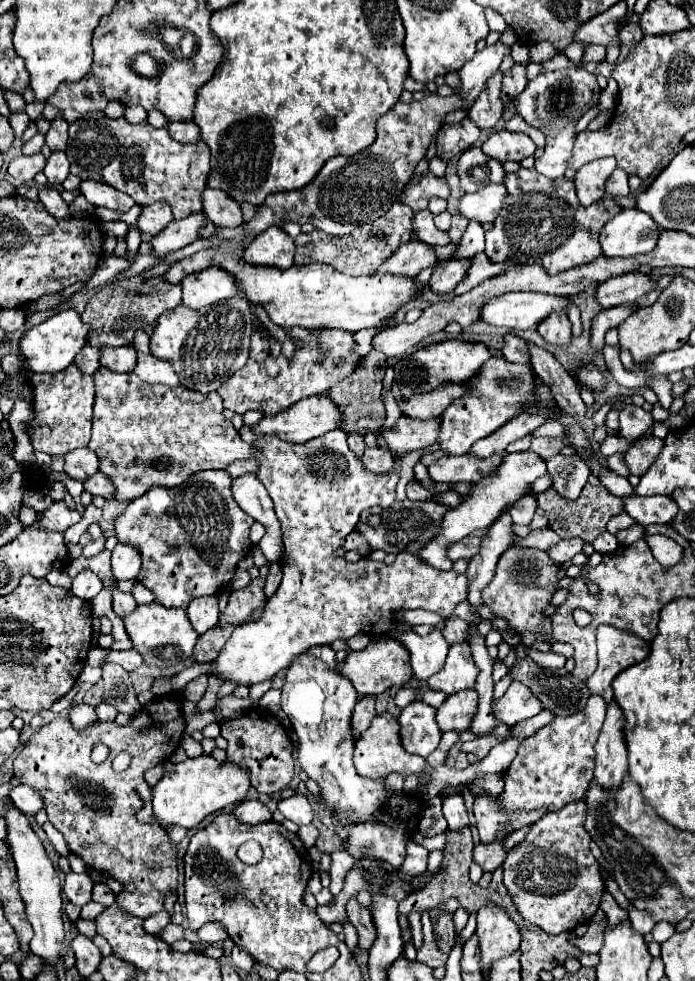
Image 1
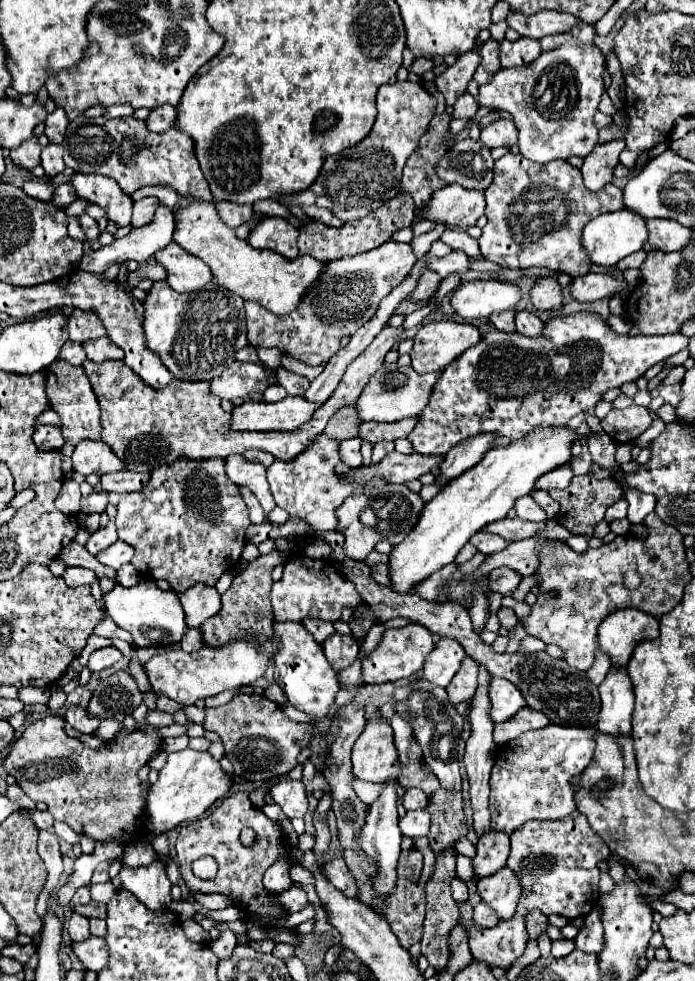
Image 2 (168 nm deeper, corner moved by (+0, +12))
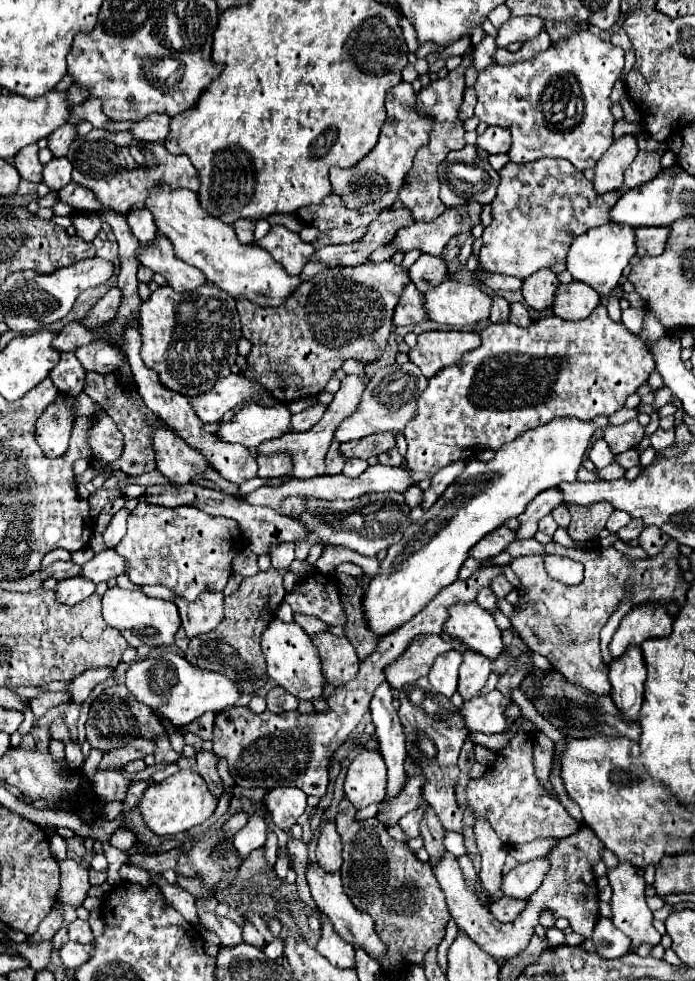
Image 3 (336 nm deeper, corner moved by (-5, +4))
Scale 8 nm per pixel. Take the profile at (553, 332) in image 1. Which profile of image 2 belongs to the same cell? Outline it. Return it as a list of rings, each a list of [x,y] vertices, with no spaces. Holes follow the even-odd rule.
[[[545,275],[531,287],[531,303],[539,311],[561,311],[561,285],[555,275]]]

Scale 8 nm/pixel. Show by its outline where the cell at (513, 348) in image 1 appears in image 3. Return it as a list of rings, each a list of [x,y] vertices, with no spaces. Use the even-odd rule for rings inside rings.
[[[494,297],[490,321],[492,323],[506,323],[506,321],[510,321],[510,303],[504,297]]]

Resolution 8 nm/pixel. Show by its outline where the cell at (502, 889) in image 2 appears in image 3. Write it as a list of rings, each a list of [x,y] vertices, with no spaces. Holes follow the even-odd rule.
[[[538,857],[538,859],[512,867],[504,875],[504,883],[500,887],[504,891],[504,897],[514,897],[514,899],[530,897],[540,887],[548,869],[550,869],[550,865],[548,865],[548,859],[544,859],[544,857]]]

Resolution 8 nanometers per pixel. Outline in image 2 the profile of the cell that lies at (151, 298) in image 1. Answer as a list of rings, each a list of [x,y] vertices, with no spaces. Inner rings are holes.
[[[75,309],[69,315],[65,331],[67,331],[69,339],[77,341],[77,343],[83,343],[83,341],[95,339],[95,337],[103,337],[107,333],[107,331],[103,331],[103,325],[99,323],[99,319],[95,319],[95,315],[91,315],[87,311],[79,311],[79,309]]]

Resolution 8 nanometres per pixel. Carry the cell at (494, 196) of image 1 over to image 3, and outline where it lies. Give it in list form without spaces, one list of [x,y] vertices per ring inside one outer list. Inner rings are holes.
[[[476,201],[448,207],[432,223],[412,223],[410,227],[402,227],[392,245],[402,253],[420,249],[430,255],[440,255],[452,237],[466,235],[474,225],[480,223],[480,213],[482,205]]]

